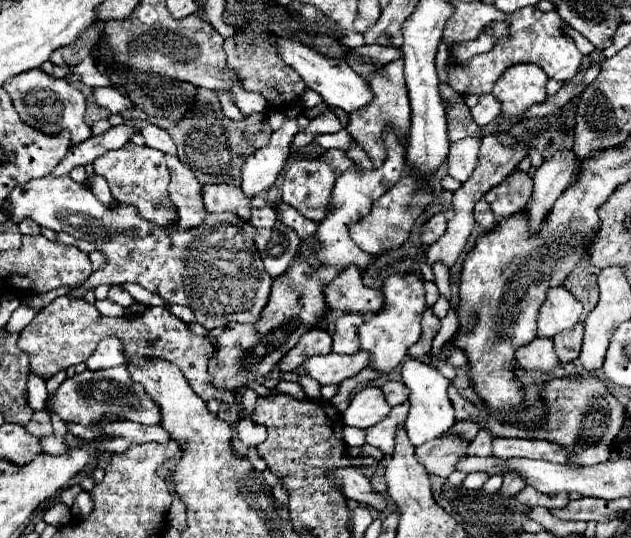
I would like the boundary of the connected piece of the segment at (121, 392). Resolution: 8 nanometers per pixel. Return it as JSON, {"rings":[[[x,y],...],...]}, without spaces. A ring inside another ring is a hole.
{"rings":[[[123,364],[115,368],[107,368],[107,370],[97,370],[97,372],[85,370],[83,374],[75,374],[73,378],[63,380],[59,390],[47,398],[47,410],[51,414],[57,414],[63,422],[77,422],[83,426],[89,426],[91,422],[99,420],[105,414],[117,414],[125,420],[139,422],[139,424],[161,422],[157,404],[149,400],[141,384],[137,388],[137,384],[131,380]]]}

